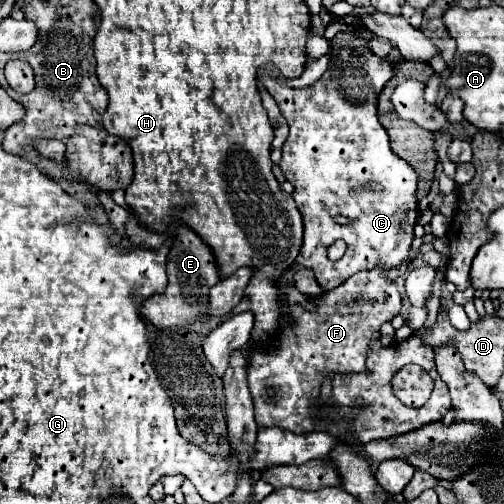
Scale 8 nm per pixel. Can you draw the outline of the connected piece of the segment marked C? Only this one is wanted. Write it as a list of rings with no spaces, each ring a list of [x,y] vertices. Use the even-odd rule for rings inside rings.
[[[354,32],[338,34],[332,44],[334,56],[328,70],[318,82],[308,88],[284,88],[278,84],[276,78],[264,76],[264,72],[278,72],[274,66],[264,66],[258,72],[258,78],[264,82],[270,96],[276,100],[280,114],[288,120],[290,126],[290,134],[282,146],[280,168],[284,178],[294,184],[292,198],[304,218],[304,244],[300,248],[296,264],[310,268],[316,276],[316,282],[324,290],[340,286],[352,274],[362,270],[372,270],[376,266],[384,266],[384,270],[398,268],[404,260],[408,260],[408,252],[414,240],[414,226],[418,222],[418,202],[414,194],[418,176],[408,162],[404,162],[390,150],[388,134],[376,116],[378,94],[382,92],[384,84],[394,76],[392,66],[388,60],[372,54],[366,40],[354,38]],[[336,214],[346,216],[350,224],[336,224]],[[338,238],[346,242],[348,250],[342,260],[328,262],[326,248]]]

